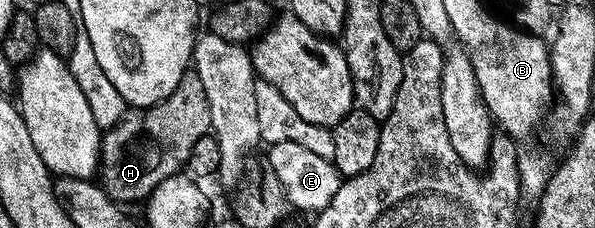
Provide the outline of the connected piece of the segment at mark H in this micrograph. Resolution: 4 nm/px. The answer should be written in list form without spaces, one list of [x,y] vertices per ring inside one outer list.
[[[187,72],[167,98],[154,106],[130,108],[102,136],[100,182],[119,204],[143,201],[168,176],[179,173],[189,163],[190,153],[200,136],[210,133],[208,95],[195,72]]]

